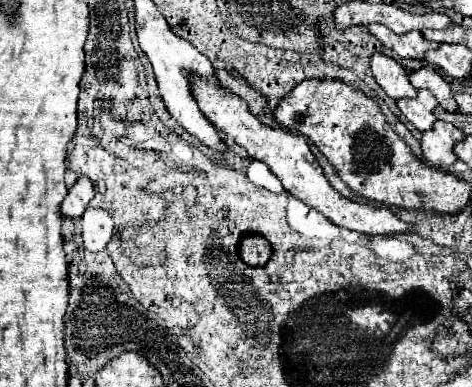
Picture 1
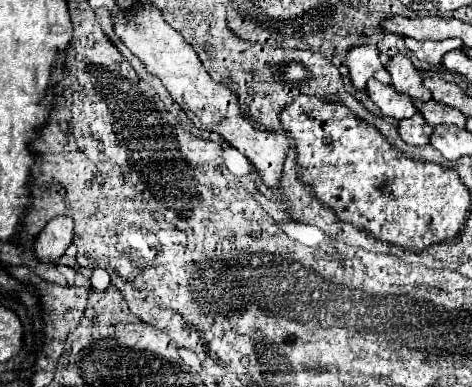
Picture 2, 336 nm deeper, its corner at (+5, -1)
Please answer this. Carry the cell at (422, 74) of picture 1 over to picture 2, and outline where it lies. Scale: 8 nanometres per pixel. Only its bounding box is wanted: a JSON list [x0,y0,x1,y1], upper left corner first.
[386,56,432,102]

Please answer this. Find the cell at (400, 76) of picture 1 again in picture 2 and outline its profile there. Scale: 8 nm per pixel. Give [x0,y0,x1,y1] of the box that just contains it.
[346,46,390,90]

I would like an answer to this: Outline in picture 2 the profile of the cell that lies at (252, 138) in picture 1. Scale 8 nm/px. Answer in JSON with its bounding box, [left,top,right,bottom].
[114,4,290,194]

